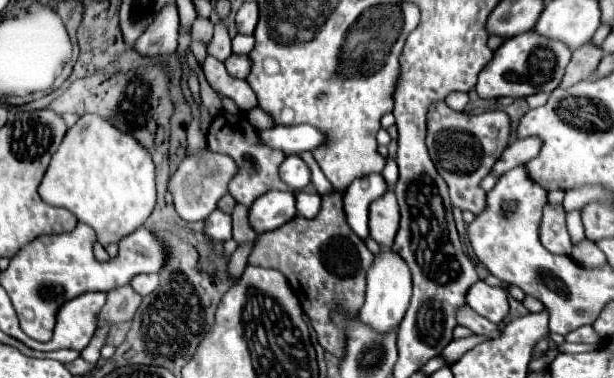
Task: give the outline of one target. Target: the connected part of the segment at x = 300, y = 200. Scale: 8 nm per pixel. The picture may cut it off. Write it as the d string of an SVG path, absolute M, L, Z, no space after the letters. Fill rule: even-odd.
M295 192L297 214L305 218L317 216L321 206L319 194L307 194L307 192Z

